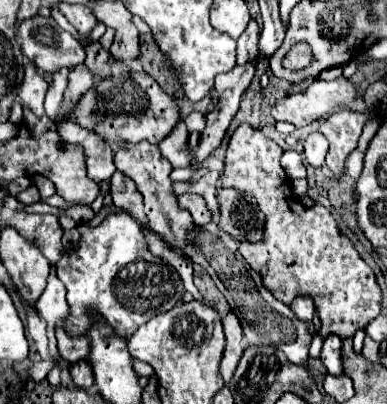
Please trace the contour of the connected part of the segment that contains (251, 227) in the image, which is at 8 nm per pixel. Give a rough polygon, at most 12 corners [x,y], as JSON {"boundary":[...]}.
{"boundary":[[217,190],[219,226],[235,242],[257,242],[263,212],[237,190]]}

